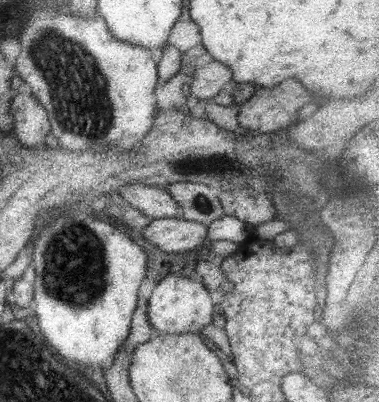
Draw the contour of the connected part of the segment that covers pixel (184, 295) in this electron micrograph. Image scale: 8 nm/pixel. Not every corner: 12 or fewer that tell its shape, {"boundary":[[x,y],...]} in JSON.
{"boundary":[[168,274],[154,288],[154,333],[198,333],[215,302],[197,278]]}

